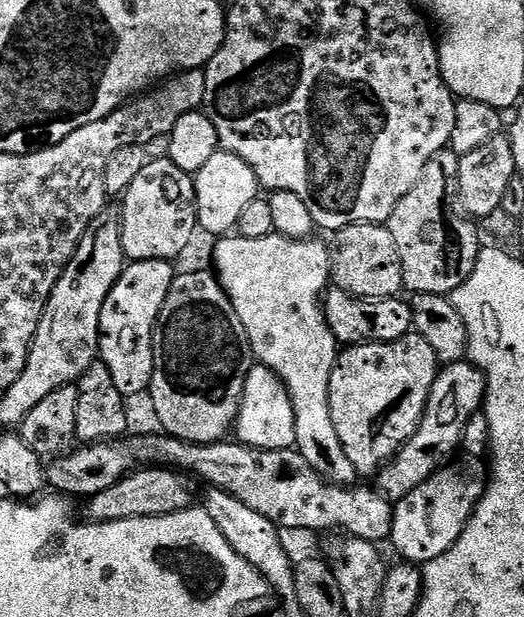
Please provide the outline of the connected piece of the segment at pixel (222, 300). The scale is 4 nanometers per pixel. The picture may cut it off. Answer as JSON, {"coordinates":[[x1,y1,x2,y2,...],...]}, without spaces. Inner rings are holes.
{"coordinates":[[212,269,193,270,190,274,178,273,174,277,171,288,167,292,167,300,159,312,157,327,153,333,153,383,149,385,147,398,153,401,153,410,157,413,157,422,162,426,158,427,172,438,178,438,184,442,194,442,200,446,210,446,212,442,222,441,228,435,225,433,228,430,230,433,234,429,237,417,241,411,241,401,243,400,245,385,249,379,249,373,253,371,254,365,253,349,249,343,249,337,245,331,243,320,239,320,239,312,235,312,235,308,227,296,227,292,221,286,221,281,217,279,216,273]]}

